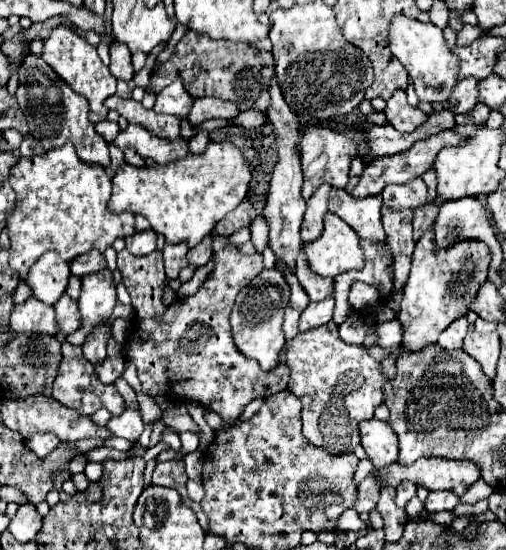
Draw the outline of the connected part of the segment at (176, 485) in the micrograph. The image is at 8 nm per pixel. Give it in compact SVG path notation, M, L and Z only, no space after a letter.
M179 459L158 463L154 469L154 475L152 475L154 485L172 487L182 495L184 505L194 505L194 501L190 501L186 495L186 481L188 481L188 477L186 477L185 464Z

